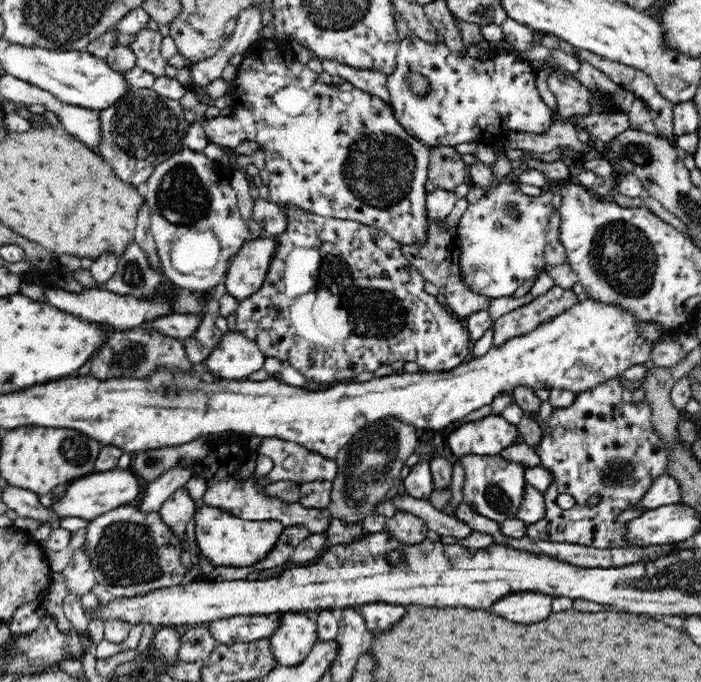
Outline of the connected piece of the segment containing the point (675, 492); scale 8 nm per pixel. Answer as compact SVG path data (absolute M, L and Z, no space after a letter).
M662 474L656 478L644 498L634 506L634 509L656 509L660 506L681 504L682 491L680 485L672 476Z

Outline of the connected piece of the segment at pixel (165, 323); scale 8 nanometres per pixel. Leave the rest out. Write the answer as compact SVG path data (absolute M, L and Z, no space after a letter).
M172 313L168 316L160 316L156 320L146 320L142 322L142 329L160 330L164 335L172 338L182 339L186 336L192 336L194 330L198 330L202 322L202 316L190 314Z

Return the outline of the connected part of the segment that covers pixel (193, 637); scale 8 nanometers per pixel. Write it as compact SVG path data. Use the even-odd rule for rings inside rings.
M195 627L186 630L182 635L182 644L178 650L179 658L184 662L200 663L212 654L218 645L211 632L204 627Z

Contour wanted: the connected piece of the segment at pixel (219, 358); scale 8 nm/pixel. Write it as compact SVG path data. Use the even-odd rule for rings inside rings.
M230 330L222 332L220 346L204 362L215 378L242 380L263 368L264 360L266 355L253 340Z

